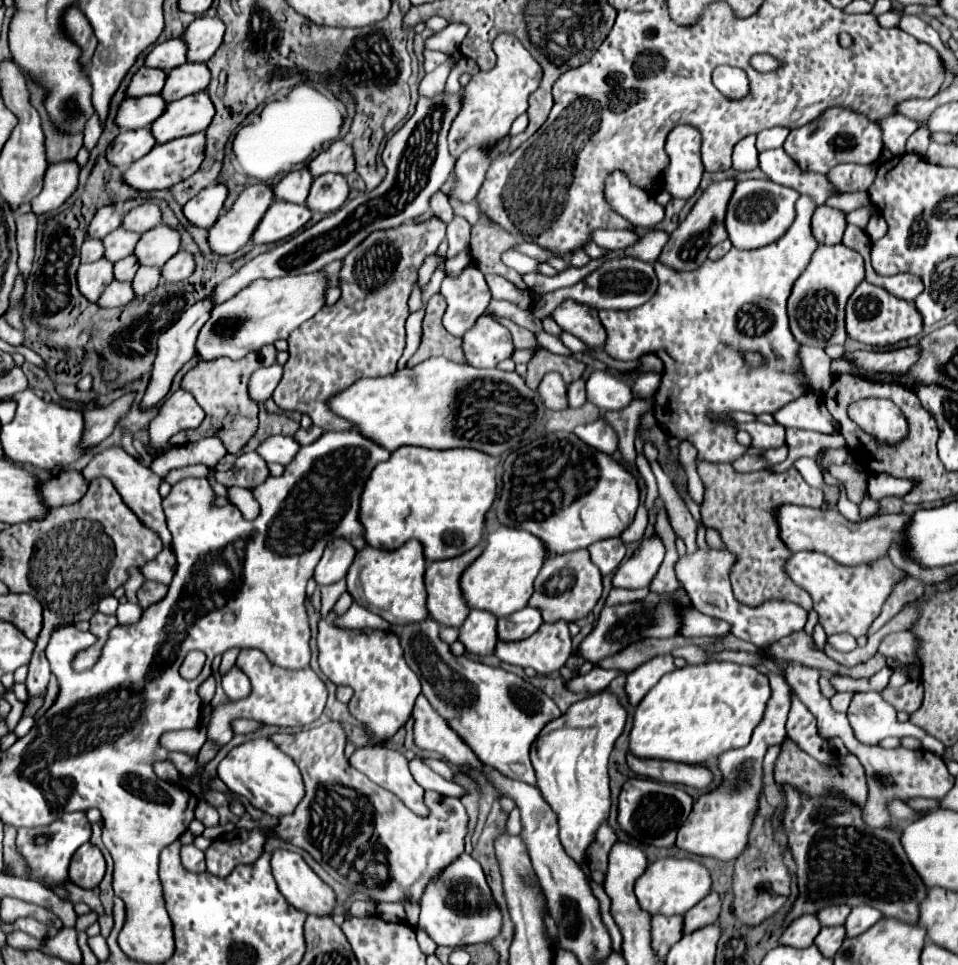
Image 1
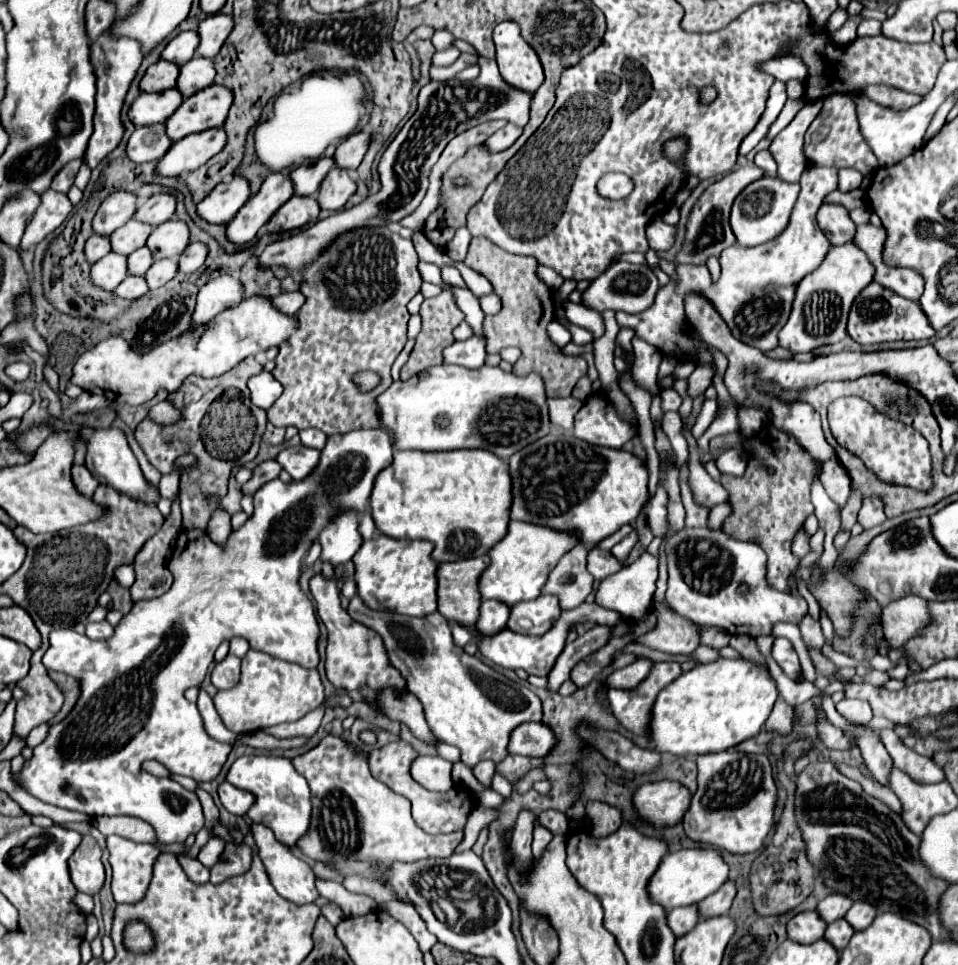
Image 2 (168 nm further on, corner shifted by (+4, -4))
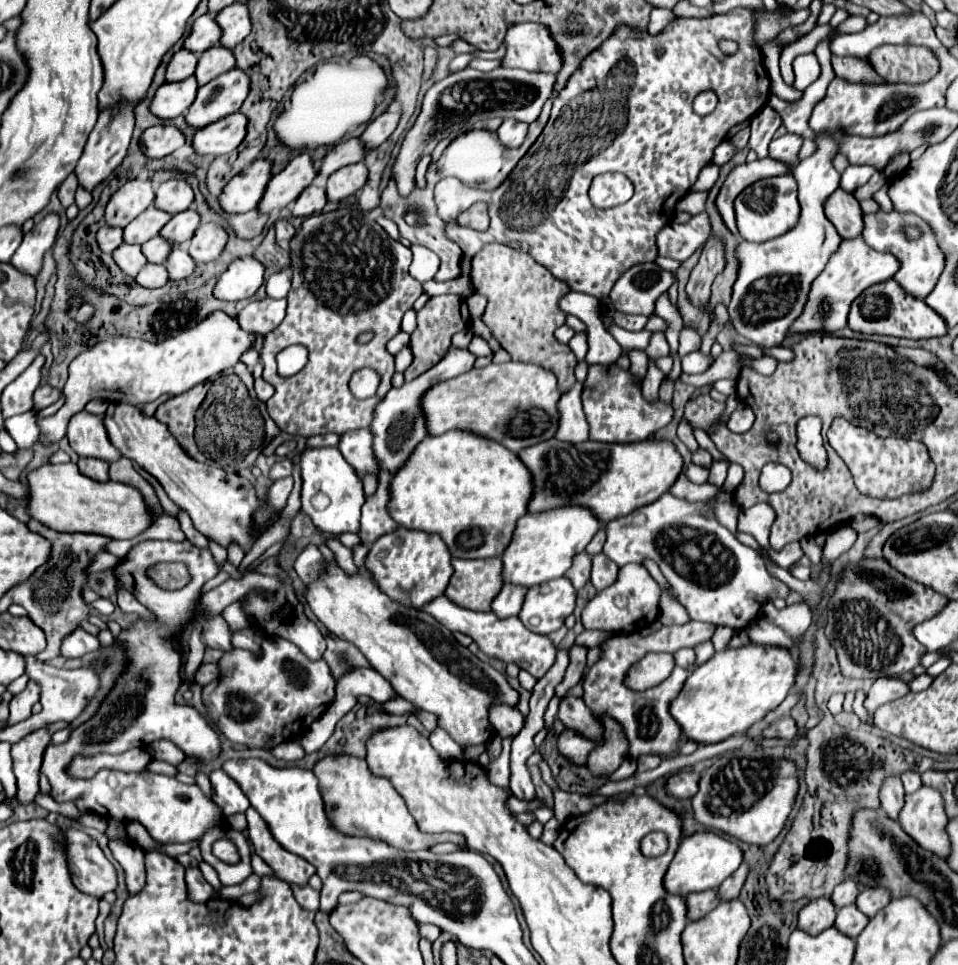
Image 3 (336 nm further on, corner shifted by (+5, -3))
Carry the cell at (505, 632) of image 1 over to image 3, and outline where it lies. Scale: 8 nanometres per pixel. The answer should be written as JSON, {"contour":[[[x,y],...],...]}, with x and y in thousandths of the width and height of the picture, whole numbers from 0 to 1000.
{"contour":[[[592,598],[556,606],[548,619],[542,635],[546,648],[556,656],[577,656],[598,635],[602,625],[602,612]]]}

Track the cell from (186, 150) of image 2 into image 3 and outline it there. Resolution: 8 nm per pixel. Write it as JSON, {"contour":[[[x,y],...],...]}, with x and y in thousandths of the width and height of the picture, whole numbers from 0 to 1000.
{"contour":[[[254,117],[237,119],[212,134],[206,134],[201,142],[201,152],[212,161],[235,161],[252,150],[258,138],[258,121]]]}

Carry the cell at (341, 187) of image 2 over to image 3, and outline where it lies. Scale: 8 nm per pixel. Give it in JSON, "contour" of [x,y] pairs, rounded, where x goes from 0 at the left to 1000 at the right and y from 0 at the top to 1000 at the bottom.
{"contour":[[[371,169],[371,171],[362,171],[354,177],[350,177],[343,188],[341,188],[341,204],[346,208],[358,208],[364,202],[368,202],[371,198],[375,198],[381,188],[383,188],[383,173],[381,169]]]}

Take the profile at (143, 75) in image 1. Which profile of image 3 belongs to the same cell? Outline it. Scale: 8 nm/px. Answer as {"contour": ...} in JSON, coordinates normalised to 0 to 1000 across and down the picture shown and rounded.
{"contour":[[[189,51],[187,55],[181,57],[176,69],[174,69],[174,76],[172,76],[172,82],[174,84],[191,84],[195,80],[199,80],[204,76],[204,67],[206,67],[206,57],[199,55],[197,51]]]}

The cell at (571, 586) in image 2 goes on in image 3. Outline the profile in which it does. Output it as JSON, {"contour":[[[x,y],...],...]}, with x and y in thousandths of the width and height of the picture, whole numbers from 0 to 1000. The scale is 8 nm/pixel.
{"contour":[[[604,573],[598,579],[598,585],[596,585],[596,590],[592,592],[590,598],[596,600],[600,610],[609,610],[613,600],[615,600],[615,594],[617,594],[617,577],[613,573]]]}

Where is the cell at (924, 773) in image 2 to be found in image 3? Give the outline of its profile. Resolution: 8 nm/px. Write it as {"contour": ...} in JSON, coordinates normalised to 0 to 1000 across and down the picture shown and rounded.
{"contour":[[[945,801],[941,803],[941,809],[945,811],[945,822],[950,823],[961,816],[961,805],[957,801]]]}

